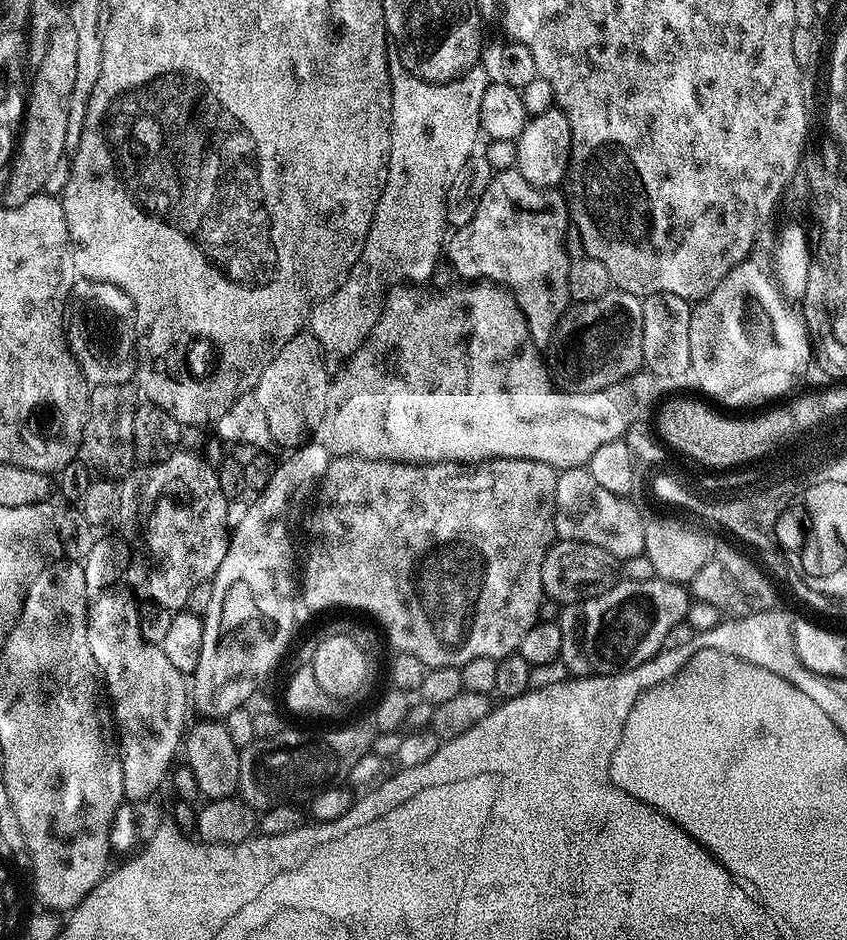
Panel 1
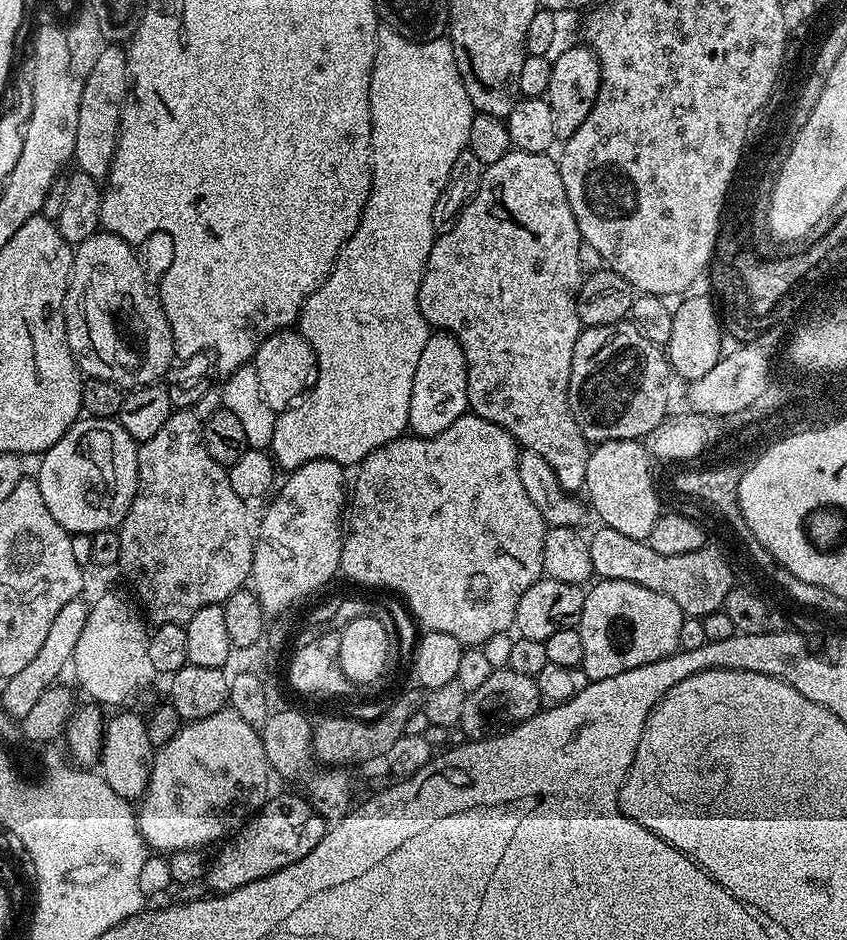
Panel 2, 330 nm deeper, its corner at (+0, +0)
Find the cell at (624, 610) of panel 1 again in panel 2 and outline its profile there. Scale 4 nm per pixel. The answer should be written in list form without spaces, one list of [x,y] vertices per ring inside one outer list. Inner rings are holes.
[[[597,579],[585,591],[578,621],[582,638],[580,667],[589,681],[594,681],[658,662],[680,648],[678,634],[685,618],[684,611],[666,594],[658,594],[658,590],[646,590],[638,582]]]

